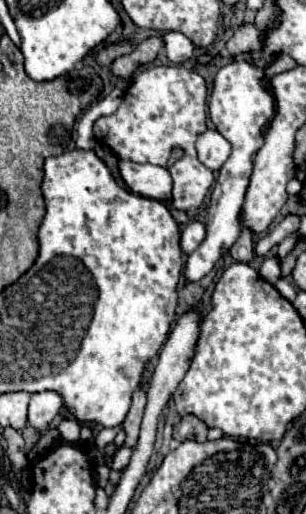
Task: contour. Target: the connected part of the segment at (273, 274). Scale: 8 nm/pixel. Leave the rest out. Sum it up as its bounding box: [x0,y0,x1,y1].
[260,256,280,284]

